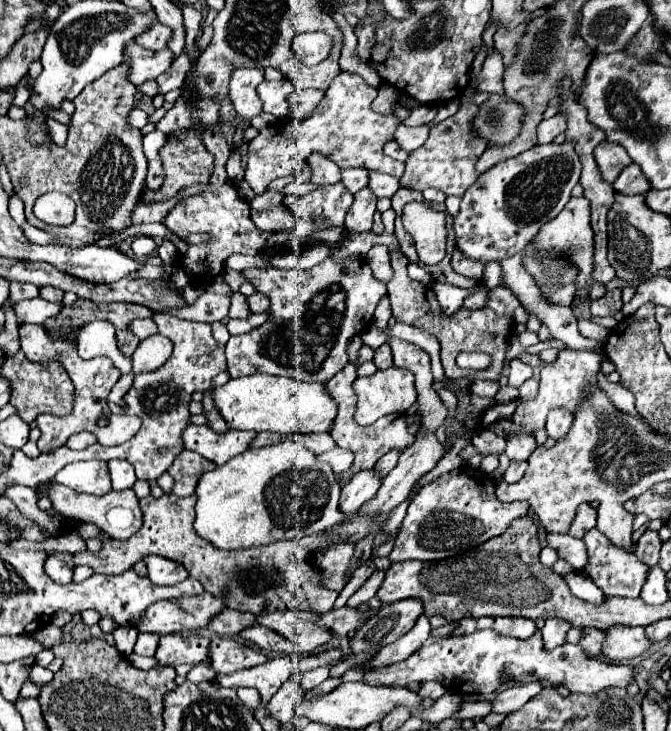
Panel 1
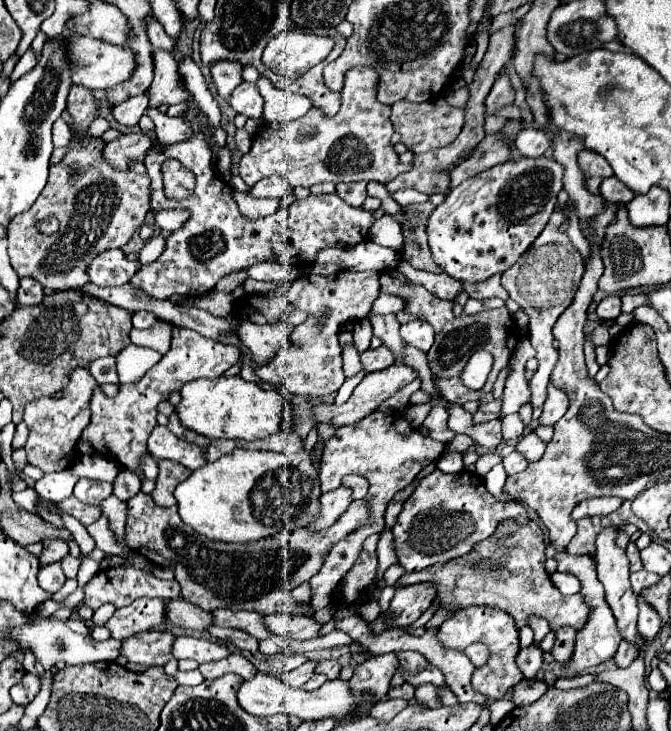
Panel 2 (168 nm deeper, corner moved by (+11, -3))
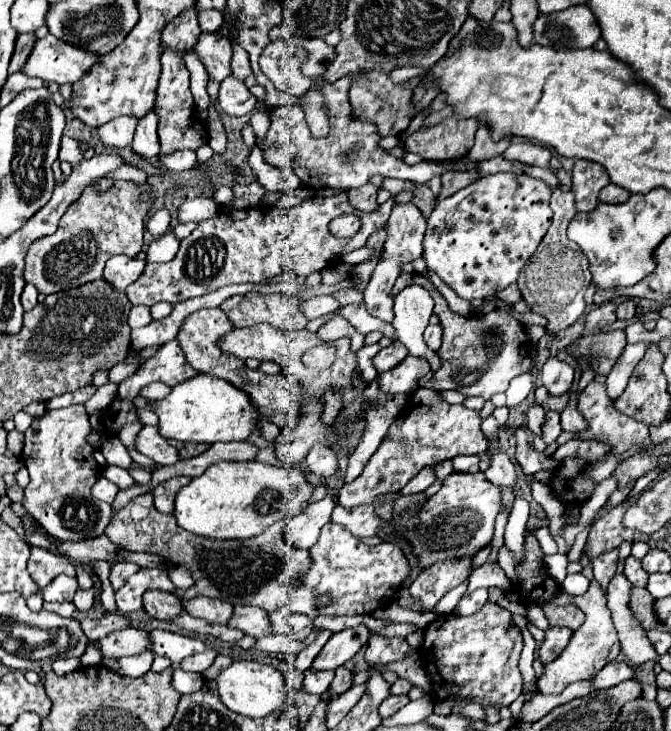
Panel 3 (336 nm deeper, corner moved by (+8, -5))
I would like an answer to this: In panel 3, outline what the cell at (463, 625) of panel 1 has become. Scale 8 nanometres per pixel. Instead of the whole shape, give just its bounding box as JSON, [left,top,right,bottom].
[419,601,523,707]

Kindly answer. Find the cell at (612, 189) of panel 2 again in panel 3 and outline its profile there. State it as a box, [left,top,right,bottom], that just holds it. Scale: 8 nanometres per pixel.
[599,183,631,203]

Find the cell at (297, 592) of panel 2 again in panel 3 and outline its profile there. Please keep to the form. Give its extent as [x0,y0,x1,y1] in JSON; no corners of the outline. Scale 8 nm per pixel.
[289,523,411,619]

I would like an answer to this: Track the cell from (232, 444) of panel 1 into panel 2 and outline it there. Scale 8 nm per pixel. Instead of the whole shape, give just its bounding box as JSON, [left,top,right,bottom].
[148,425,204,469]

